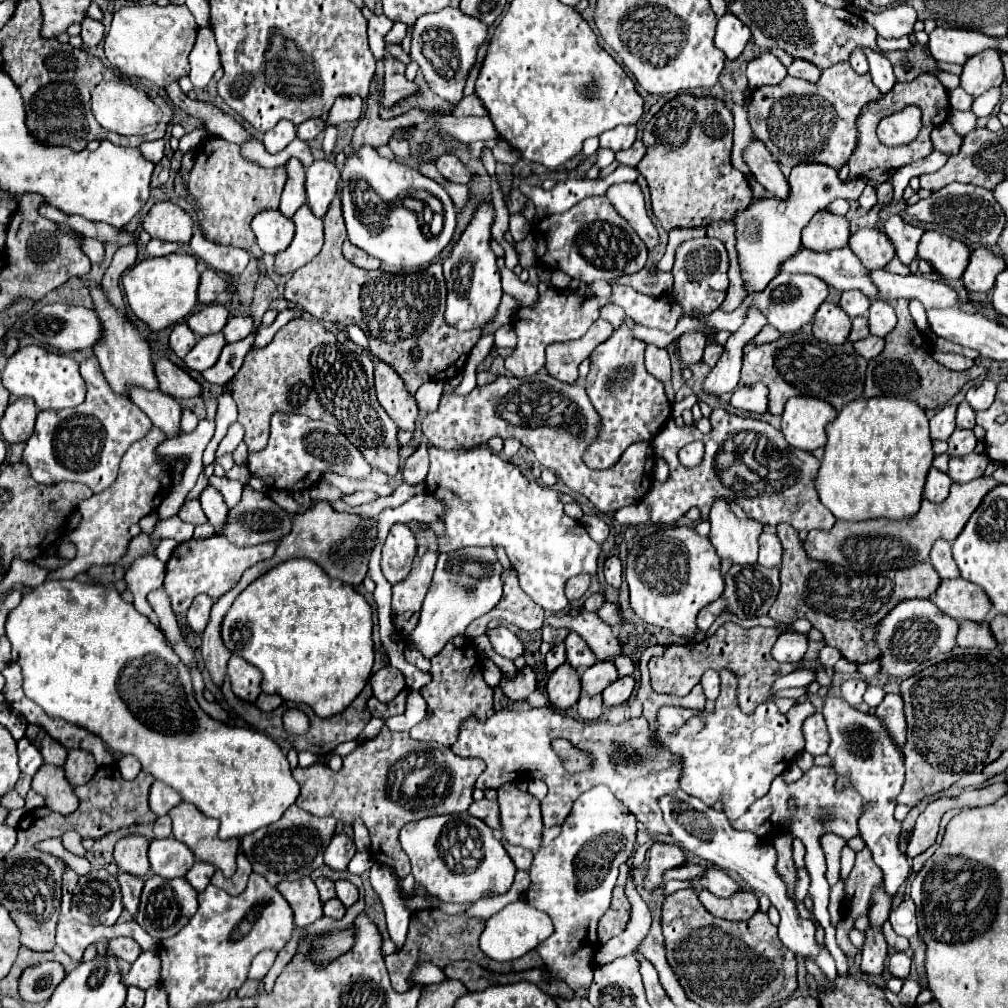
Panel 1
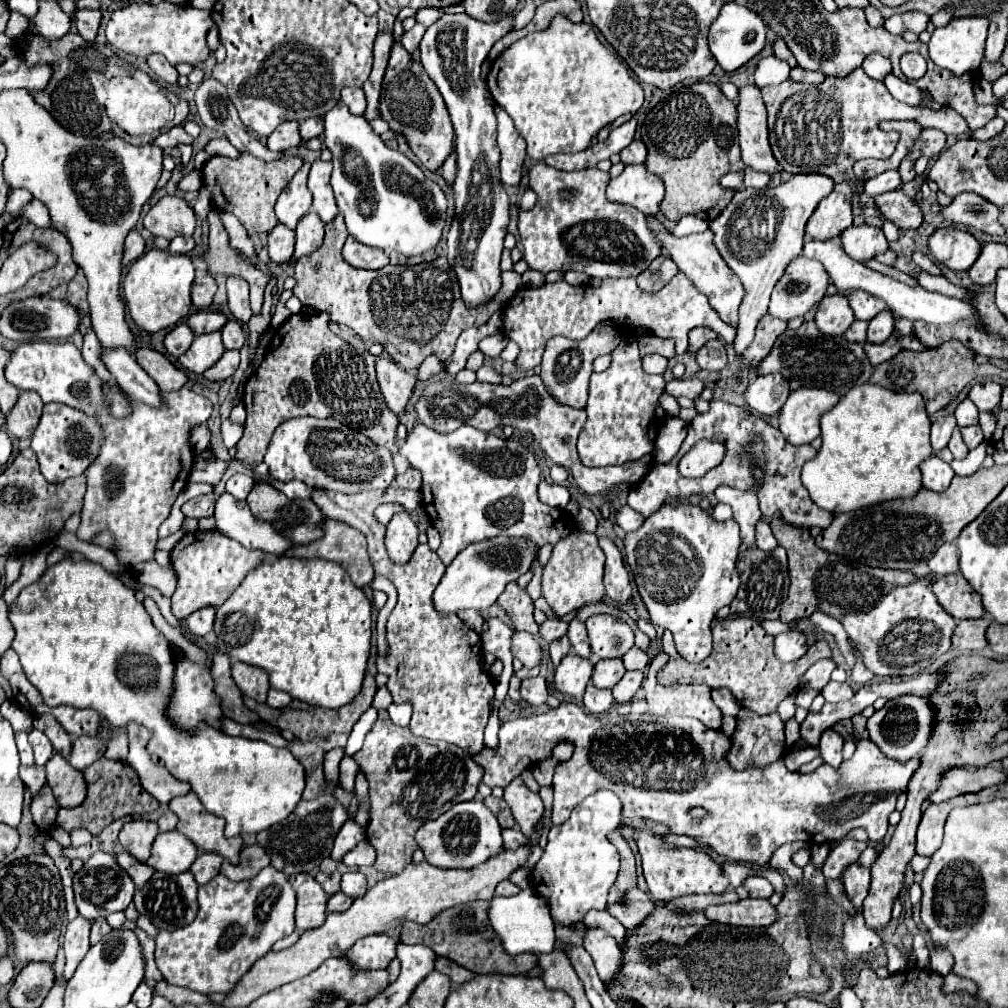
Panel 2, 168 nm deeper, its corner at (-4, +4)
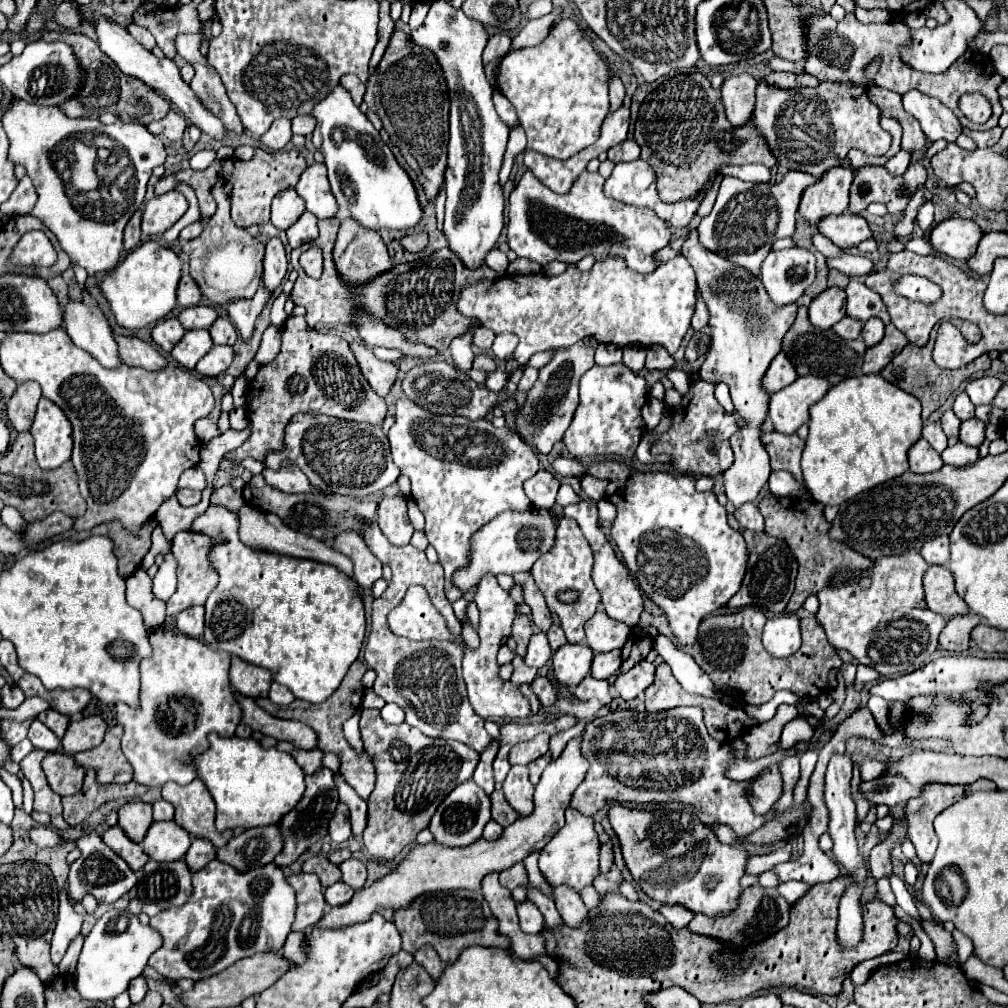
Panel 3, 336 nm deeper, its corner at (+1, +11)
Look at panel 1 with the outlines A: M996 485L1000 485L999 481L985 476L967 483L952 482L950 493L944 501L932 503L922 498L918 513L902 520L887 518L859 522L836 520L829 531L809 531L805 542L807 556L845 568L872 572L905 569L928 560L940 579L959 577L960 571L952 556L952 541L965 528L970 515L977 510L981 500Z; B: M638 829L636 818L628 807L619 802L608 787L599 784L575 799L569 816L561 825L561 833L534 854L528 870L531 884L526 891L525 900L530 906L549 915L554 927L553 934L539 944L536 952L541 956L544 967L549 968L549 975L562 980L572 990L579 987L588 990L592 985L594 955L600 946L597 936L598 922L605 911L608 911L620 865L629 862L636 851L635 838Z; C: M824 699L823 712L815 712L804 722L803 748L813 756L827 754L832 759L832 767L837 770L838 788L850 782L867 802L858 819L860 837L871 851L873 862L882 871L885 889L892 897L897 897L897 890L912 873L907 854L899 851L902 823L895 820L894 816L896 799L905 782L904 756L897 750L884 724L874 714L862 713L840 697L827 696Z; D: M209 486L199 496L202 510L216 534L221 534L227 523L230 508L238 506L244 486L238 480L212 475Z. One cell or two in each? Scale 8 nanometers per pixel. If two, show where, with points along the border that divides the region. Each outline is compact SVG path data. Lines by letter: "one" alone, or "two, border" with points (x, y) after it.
A: two, border (951, 544), (946, 539), (939, 538), (932, 545), (928, 559)
B: one
C: two, border (822, 713), (826, 729), (829, 733), (826, 753)
D: two, border (209, 485), (214, 486), (221, 493), (224, 503), (229, 508)

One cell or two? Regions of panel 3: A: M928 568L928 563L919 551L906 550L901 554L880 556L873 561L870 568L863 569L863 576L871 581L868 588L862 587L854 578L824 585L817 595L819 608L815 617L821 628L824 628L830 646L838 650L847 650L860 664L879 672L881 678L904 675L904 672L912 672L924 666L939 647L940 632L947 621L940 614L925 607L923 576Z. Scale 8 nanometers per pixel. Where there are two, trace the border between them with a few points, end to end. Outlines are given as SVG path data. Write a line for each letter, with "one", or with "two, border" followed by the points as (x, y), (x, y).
A: one

